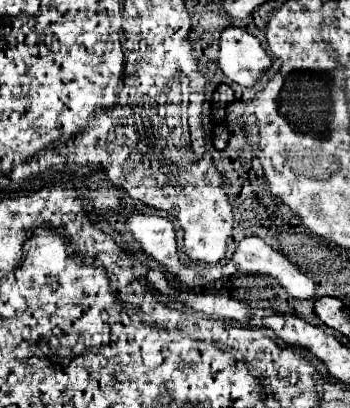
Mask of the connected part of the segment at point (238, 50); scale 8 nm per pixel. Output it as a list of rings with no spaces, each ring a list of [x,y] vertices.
[[[227,27],[221,33],[219,67],[233,83],[253,87],[261,81],[273,59],[263,49],[261,41],[241,27]]]

